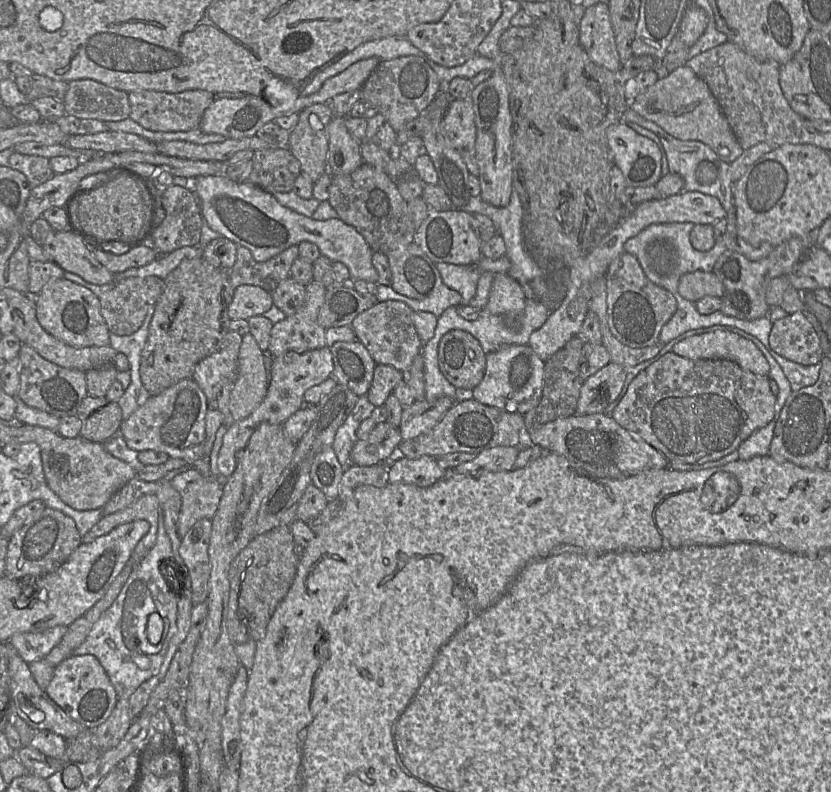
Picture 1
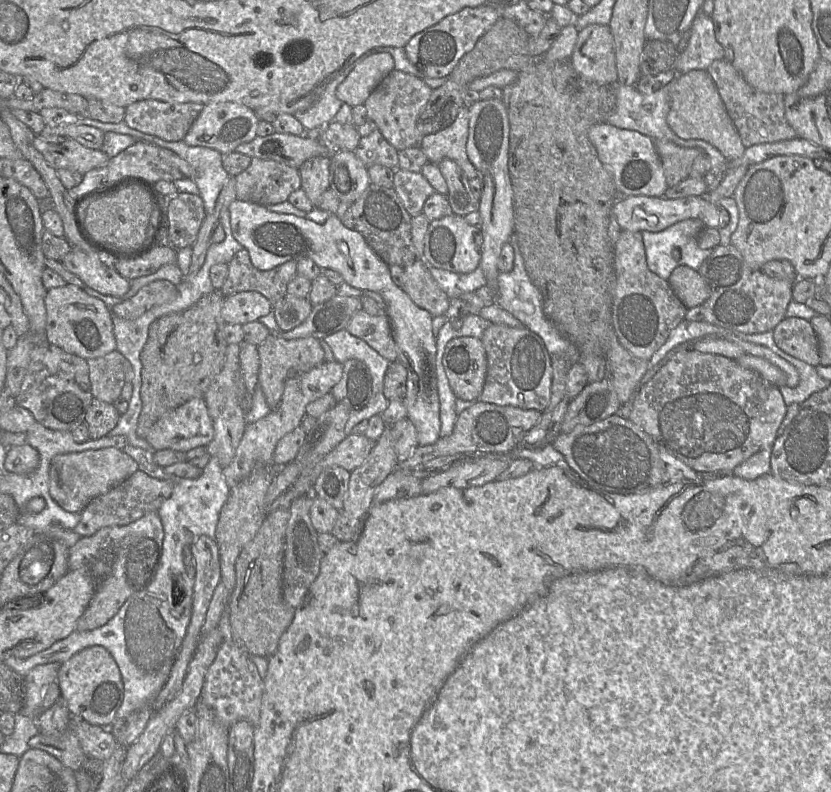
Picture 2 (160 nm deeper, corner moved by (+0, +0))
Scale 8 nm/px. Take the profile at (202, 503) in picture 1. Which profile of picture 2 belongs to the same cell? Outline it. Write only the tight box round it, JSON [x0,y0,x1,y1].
[74,470,172,537]

